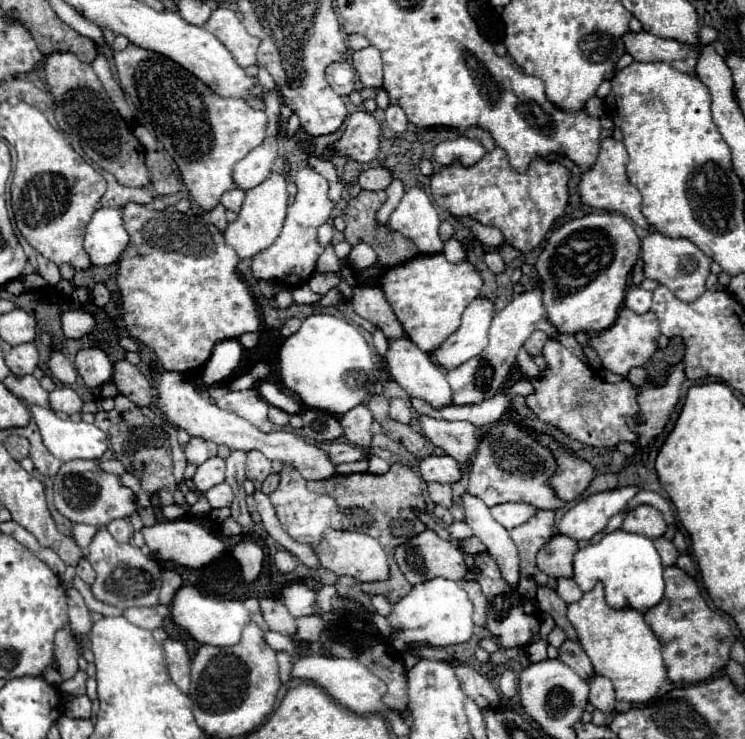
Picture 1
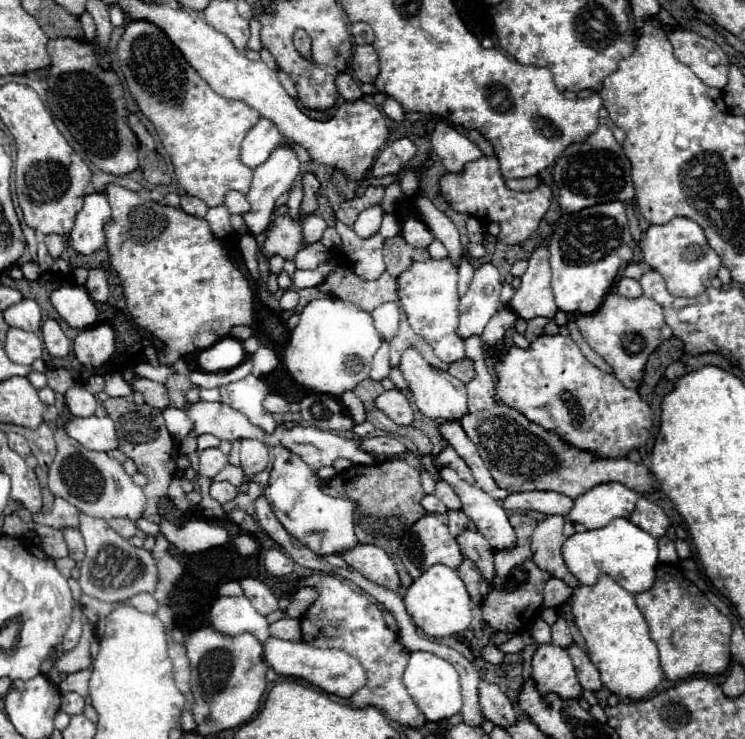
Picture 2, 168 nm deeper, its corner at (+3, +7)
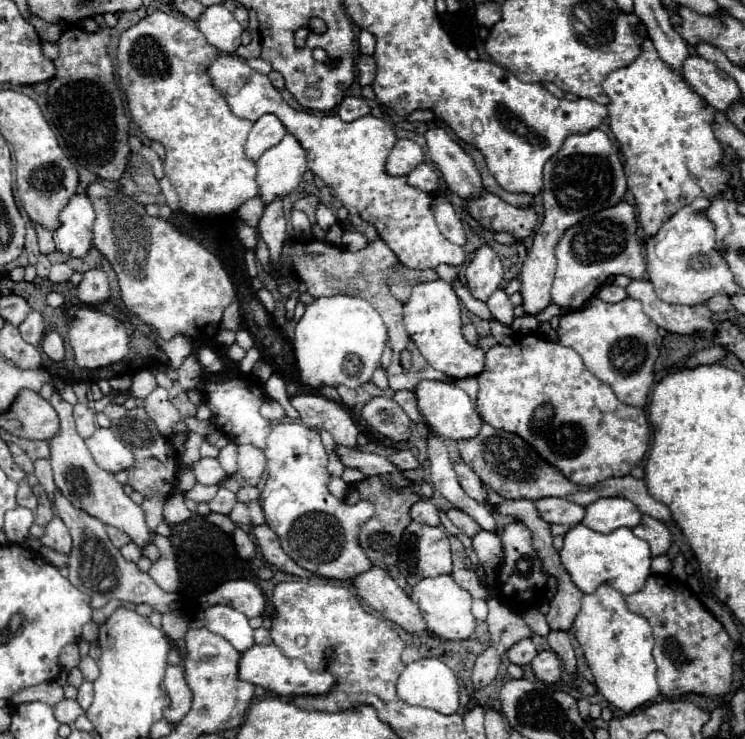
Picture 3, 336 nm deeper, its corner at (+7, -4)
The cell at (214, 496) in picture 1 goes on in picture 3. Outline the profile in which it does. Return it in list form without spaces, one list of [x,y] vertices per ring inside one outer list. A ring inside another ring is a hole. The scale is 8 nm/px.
[[[220,487],[220,491],[216,493],[216,497],[214,497],[208,505],[210,505],[210,511],[214,511],[214,513],[222,513],[222,515],[228,515],[228,513],[232,511],[234,503],[236,503],[236,495],[230,493],[228,489]]]

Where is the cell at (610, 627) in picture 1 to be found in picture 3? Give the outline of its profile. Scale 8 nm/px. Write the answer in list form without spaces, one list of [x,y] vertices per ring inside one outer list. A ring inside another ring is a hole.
[[[600,585],[594,593],[584,595],[582,609],[574,621],[574,635],[576,635],[576,641],[584,649],[584,657],[594,675],[594,685],[606,697],[608,703],[622,709],[624,713],[632,713],[640,705],[652,703],[656,699],[658,685],[656,685],[656,663],[652,659],[652,647],[654,647],[652,629],[644,617],[628,611],[624,595],[620,591],[616,591],[610,585]]]

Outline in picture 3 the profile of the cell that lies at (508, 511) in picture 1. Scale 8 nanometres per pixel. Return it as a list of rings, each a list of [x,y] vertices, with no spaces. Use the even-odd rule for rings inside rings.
[[[558,497],[538,499],[536,509],[546,523],[562,523],[562,525],[568,525],[568,527],[578,525],[584,517],[584,507],[570,503],[566,499],[558,499]]]

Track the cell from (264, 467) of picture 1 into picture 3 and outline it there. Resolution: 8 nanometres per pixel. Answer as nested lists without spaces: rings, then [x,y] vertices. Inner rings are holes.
[[[252,445],[238,447],[238,471],[236,477],[242,485],[258,485],[266,467],[264,453]]]

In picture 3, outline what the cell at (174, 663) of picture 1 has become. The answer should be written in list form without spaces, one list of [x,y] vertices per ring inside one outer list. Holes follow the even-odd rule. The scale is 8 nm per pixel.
[[[168,665],[166,667],[166,679],[164,679],[164,689],[170,695],[170,707],[164,711],[164,717],[170,723],[180,723],[180,719],[190,711],[192,707],[192,691],[184,679],[184,669],[182,665]]]

